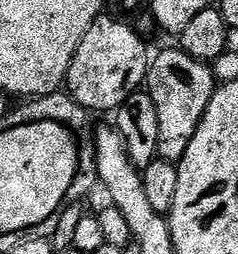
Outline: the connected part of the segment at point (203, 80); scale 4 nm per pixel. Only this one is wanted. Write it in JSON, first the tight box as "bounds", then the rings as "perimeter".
{"bounds":[145,46,217,162],"perimeter":[[[178,46],[167,48],[156,56],[154,53],[147,70],[145,91],[153,98],[153,106],[157,106],[158,159],[178,162],[185,150],[189,150],[189,142],[193,142],[193,134],[197,134],[197,126],[216,87],[217,81],[210,63],[185,54]]]}

